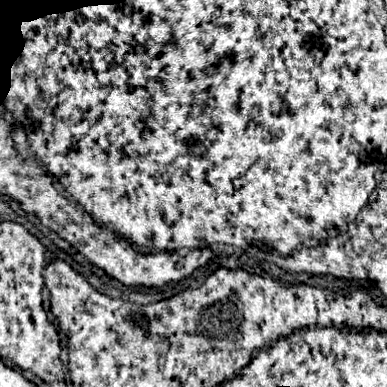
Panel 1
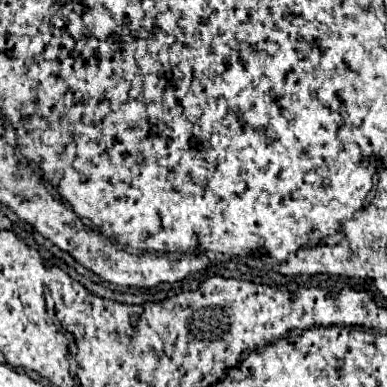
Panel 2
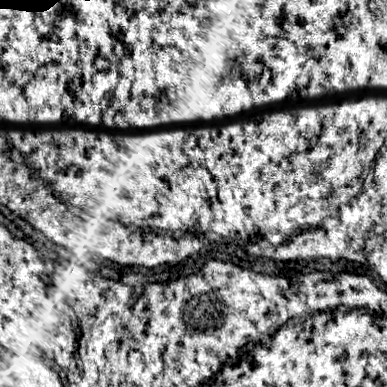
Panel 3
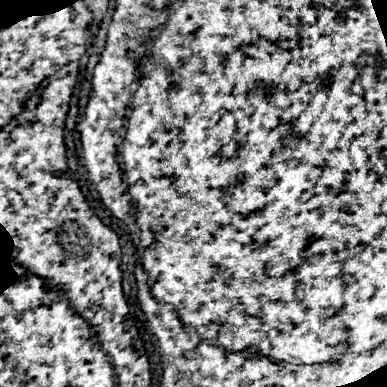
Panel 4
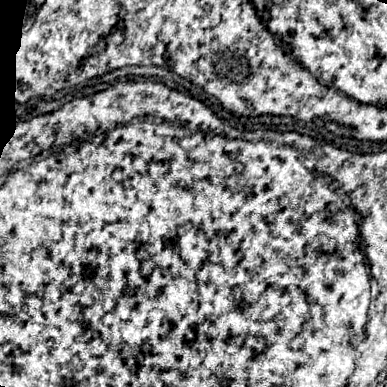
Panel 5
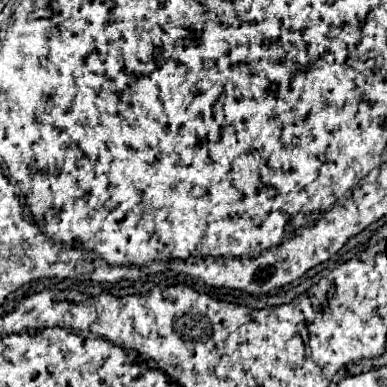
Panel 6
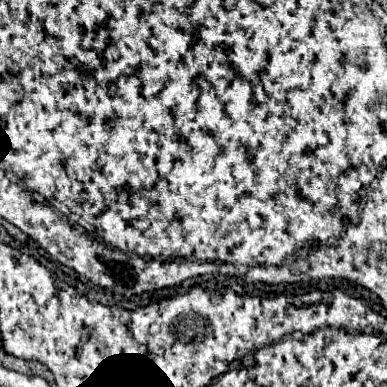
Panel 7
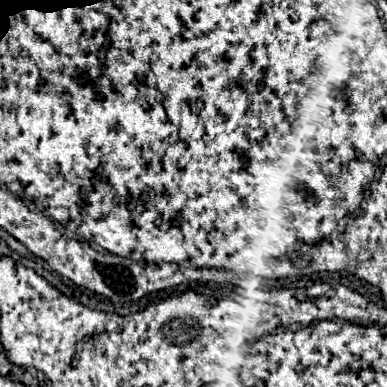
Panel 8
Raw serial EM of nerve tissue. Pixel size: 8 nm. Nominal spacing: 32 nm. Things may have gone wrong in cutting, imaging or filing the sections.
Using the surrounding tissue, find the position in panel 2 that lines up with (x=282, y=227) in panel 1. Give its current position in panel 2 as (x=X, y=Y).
(x=281, y=231)

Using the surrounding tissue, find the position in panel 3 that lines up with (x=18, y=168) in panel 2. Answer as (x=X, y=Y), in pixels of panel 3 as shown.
(x=13, y=160)

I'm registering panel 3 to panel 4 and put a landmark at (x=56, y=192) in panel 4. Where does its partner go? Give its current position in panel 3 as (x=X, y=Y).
(x=148, y=310)

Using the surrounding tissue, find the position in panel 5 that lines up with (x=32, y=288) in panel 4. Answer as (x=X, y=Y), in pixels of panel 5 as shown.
(x=278, y=20)

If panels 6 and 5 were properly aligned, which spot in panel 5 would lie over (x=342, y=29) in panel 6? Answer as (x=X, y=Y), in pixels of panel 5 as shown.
(x=5, y=312)

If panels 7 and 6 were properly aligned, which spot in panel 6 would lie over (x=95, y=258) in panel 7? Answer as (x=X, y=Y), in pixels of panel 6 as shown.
(x=291, y=258)

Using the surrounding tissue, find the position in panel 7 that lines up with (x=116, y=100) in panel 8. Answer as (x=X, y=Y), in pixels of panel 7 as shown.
(x=112, y=93)

